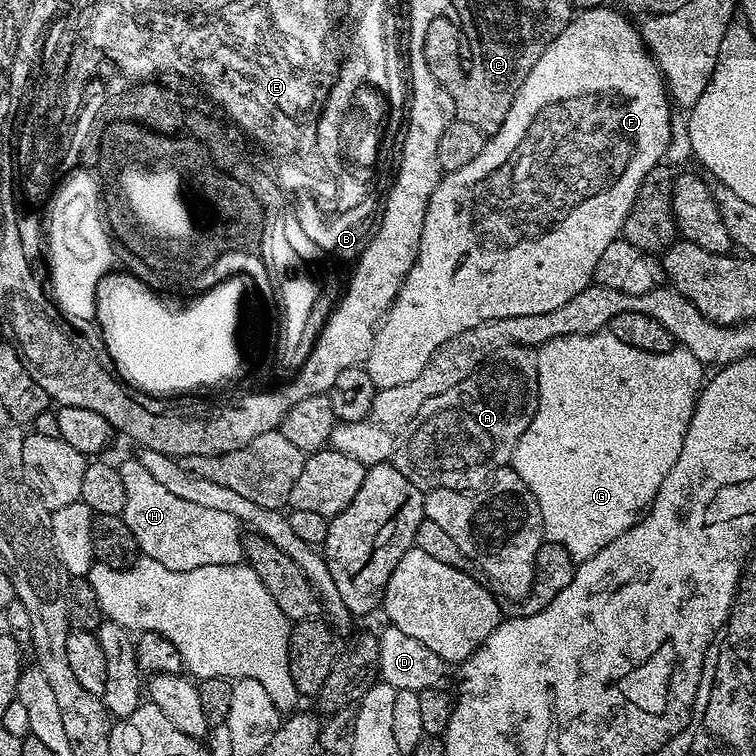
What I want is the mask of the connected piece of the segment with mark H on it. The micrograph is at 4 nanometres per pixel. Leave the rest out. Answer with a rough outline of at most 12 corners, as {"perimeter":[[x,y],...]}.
{"perimeter":[[119,465],[136,547],[175,572],[245,559],[242,523]]}

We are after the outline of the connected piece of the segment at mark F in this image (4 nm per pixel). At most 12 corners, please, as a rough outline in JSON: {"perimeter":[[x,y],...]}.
{"perimeter":[[611,6],[441,175],[366,367],[593,283],[673,115]]}

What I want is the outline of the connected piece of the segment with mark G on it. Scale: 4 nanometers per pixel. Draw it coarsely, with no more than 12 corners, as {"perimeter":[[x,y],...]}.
{"perimeter":[[607,330],[539,345],[510,468],[588,560],[682,454],[706,368]]}

